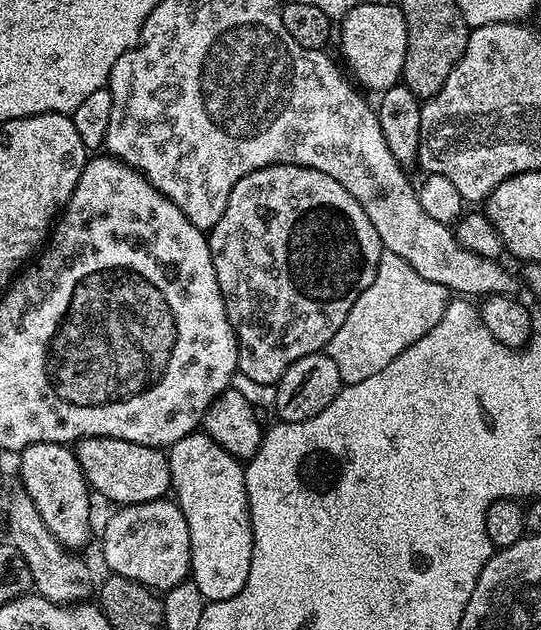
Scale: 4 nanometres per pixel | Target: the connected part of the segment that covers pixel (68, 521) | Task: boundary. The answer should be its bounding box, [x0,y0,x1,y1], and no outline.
[18,443,92,549]

